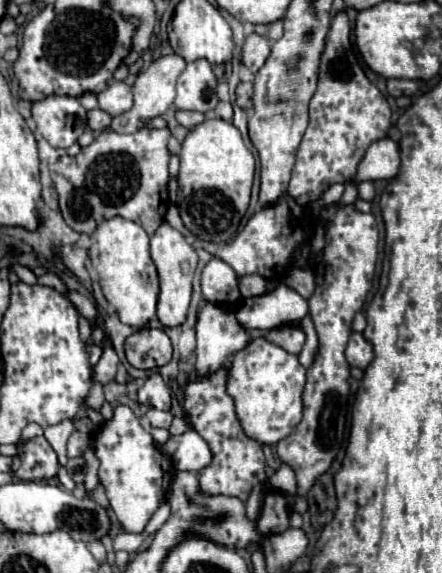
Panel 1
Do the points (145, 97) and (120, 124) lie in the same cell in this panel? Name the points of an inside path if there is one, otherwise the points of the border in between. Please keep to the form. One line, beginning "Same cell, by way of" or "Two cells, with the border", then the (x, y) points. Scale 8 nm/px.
Same cell, by way of (129, 115)

